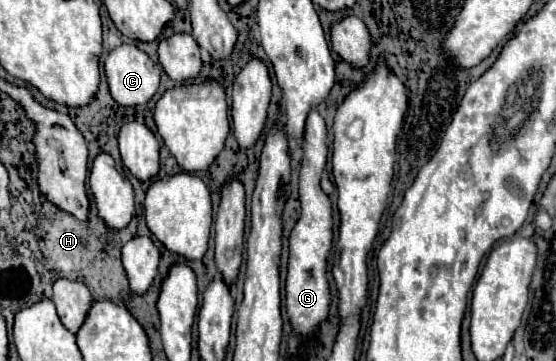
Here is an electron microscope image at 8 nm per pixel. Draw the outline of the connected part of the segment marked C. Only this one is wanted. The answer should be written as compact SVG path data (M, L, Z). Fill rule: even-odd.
M123 43L121 47L115 47L107 61L105 61L105 73L107 73L107 81L109 81L109 91L111 97L123 105L123 107L133 107L133 105L143 105L149 103L149 99L157 93L159 89L159 75L161 75L161 67L157 63L151 61L151 57L147 53L143 53L141 49L137 49L135 45L127 45Z

